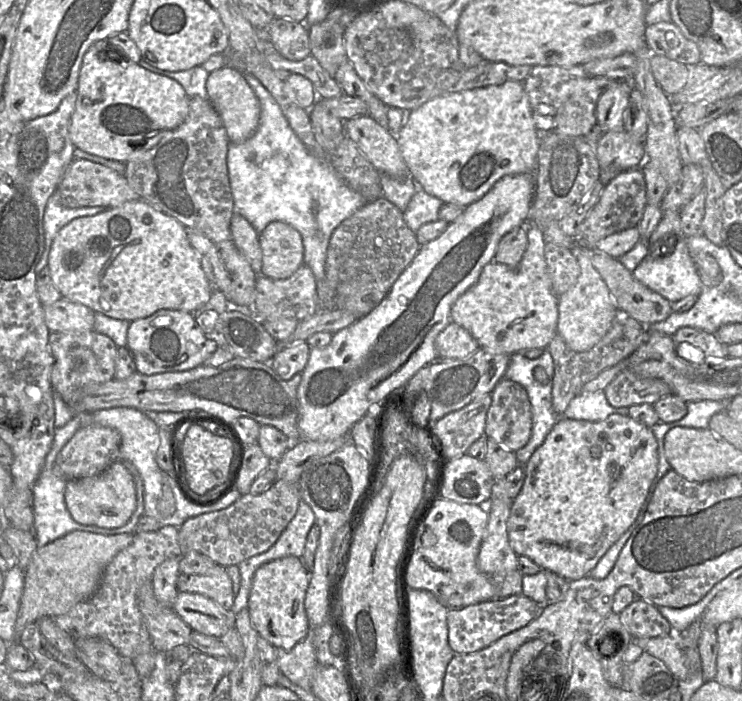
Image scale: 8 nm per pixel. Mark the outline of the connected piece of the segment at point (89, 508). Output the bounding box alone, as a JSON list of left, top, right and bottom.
[64,460,136,528]

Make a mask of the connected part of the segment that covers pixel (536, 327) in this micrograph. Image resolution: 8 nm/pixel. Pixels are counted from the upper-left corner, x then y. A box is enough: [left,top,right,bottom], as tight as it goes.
[451,223,558,355]

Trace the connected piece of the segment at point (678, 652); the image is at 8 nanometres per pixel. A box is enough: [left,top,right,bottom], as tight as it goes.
[633,635,688,680]

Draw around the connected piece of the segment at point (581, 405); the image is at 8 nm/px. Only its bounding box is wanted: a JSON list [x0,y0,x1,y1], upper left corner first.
[563,390,629,422]

